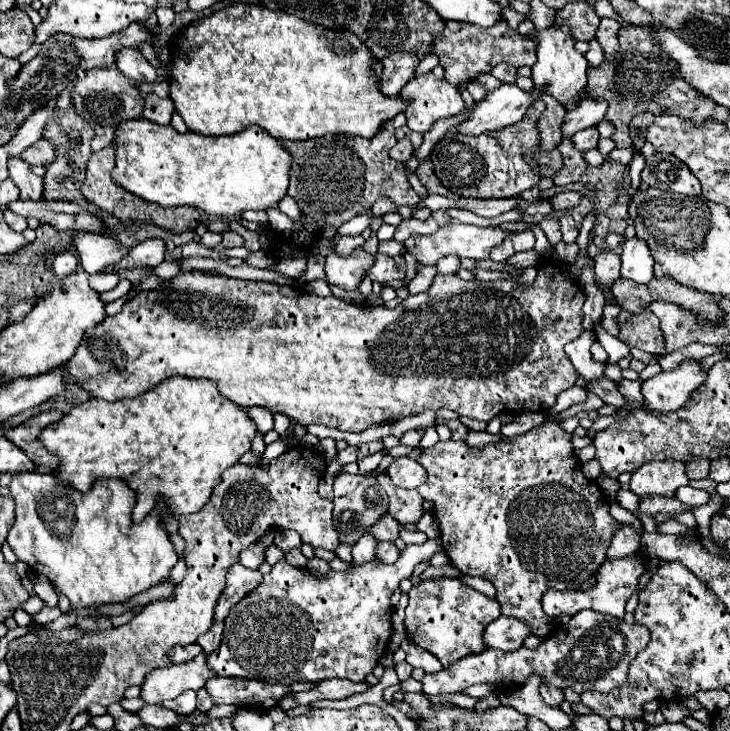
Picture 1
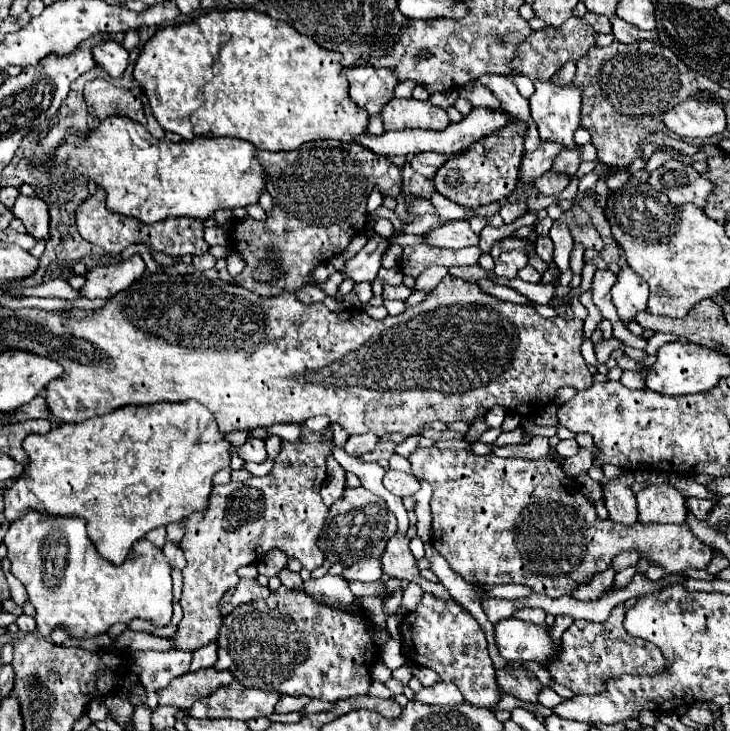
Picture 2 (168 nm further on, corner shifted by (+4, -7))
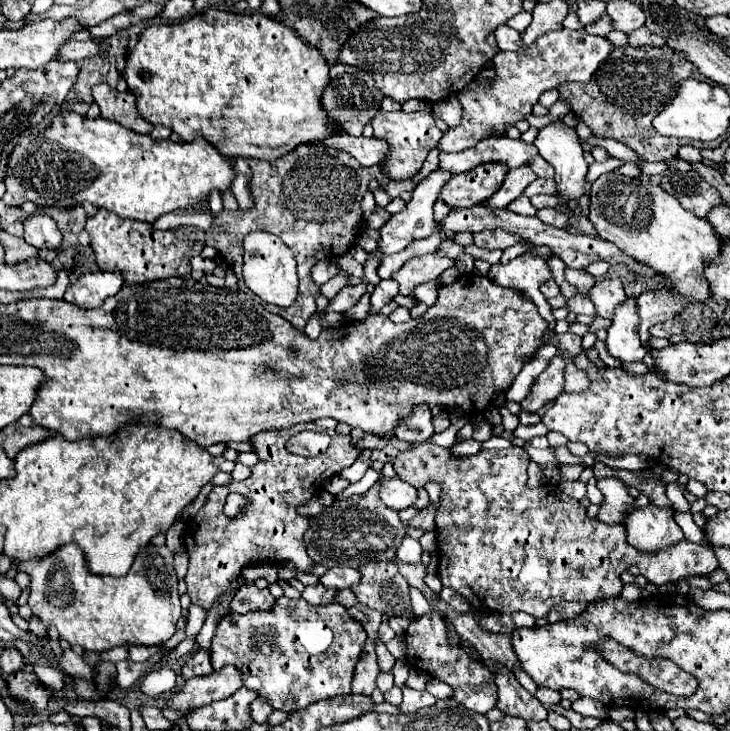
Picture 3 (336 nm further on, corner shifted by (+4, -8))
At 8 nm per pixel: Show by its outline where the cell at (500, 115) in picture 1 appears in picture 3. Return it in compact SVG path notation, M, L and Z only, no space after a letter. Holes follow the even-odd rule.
M332 134L316 144L348 152L352 158L356 158L364 166L382 164L386 154L388 154L388 144L384 140L364 138L364 136L356 138L356 136L348 136L348 134Z

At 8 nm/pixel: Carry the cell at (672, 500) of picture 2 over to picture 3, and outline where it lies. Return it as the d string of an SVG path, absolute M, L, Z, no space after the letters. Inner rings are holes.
M650 504L626 518L626 540L640 552L658 552L682 538L684 534L674 522L672 508L654 508Z

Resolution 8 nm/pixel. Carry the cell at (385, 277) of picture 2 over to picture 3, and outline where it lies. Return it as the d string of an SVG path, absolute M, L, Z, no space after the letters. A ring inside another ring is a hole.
M382 280L376 290L372 292L372 298L370 298L370 314L378 314L380 308L388 302L394 300L394 296L398 294L398 284L394 280Z

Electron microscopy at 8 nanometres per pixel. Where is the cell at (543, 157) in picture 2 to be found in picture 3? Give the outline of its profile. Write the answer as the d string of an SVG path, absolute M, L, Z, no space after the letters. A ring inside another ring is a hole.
M520 166L514 170L508 170L504 176L504 184L500 186L500 190L496 192L496 196L490 196L488 200L484 200L484 204L488 208L506 208L512 200L516 200L524 188L536 180L536 174L528 168L528 166Z

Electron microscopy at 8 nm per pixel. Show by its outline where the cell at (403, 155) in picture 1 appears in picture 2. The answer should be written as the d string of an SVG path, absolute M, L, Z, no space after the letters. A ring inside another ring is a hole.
M422 153L422 155L412 155L412 159L408 161L408 165L410 165L416 173L420 173L420 175L432 179L434 173L436 173L436 169L438 169L446 159L448 159L448 155Z

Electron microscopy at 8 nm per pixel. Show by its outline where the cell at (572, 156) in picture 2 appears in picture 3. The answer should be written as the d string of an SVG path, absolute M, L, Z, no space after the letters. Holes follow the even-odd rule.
M542 156L532 158L532 160L528 162L528 166L532 168L532 172L536 172L536 176L542 176L542 178L552 178L552 176L554 176L554 172L552 172L550 164L548 164Z

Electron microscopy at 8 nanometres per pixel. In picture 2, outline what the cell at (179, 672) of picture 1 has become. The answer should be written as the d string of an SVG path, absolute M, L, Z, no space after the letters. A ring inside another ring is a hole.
M214 667L186 673L186 675L174 679L166 689L160 689L158 703L160 705L178 705L182 709L190 709L196 699L210 695L218 687L228 685L232 681L234 681L234 677L230 671L218 671Z

